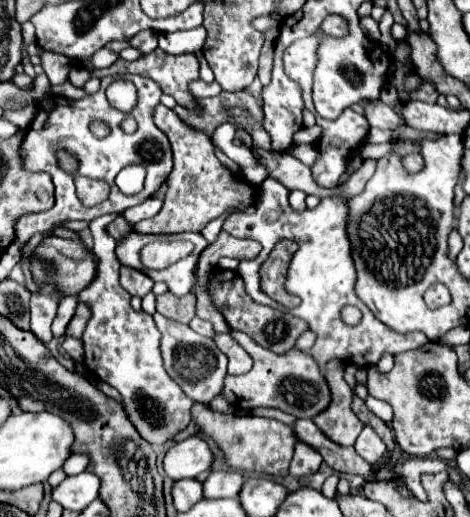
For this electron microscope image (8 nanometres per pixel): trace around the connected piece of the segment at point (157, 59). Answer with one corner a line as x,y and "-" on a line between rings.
161,48
153,50
151,54
145,54
143,58
135,60
135,62
127,62
127,60
117,60
113,66
109,68
103,68
103,70
95,70
95,76
97,78
103,78
103,76
117,76
117,74
141,74
145,78
151,78
153,82
159,84
159,88
163,90
163,94
169,94
177,100
177,104
181,106
189,106
191,110
195,110
197,102
195,98
189,94
187,90
187,84
191,80
197,80
199,78
199,62
195,58
195,54
183,54
183,56
171,56
167,52
163,52

